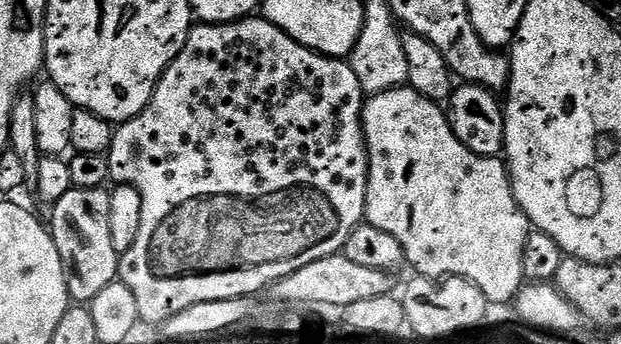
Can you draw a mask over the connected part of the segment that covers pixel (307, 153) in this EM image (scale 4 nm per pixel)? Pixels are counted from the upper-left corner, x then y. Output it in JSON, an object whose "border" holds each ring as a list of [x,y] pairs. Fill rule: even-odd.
{"border":[[[264,16],[240,18],[237,22],[201,22],[194,25],[193,29],[189,32],[187,44],[181,49],[179,56],[175,56],[175,60],[166,68],[163,76],[157,82],[157,87],[147,104],[147,108],[143,108],[143,112],[139,116],[135,116],[129,122],[120,123],[114,129],[113,143],[109,145],[107,155],[109,159],[110,179],[122,186],[135,188],[143,196],[143,224],[139,224],[139,237],[136,238],[135,244],[131,244],[129,251],[126,254],[120,255],[119,258],[119,281],[127,288],[131,288],[131,292],[135,296],[135,308],[137,309],[138,319],[142,323],[154,322],[154,324],[160,324],[171,320],[179,312],[183,312],[183,308],[191,308],[191,304],[203,304],[207,300],[231,300],[232,298],[257,296],[257,293],[264,286],[265,289],[272,287],[273,283],[279,279],[291,276],[291,272],[299,272],[299,268],[307,268],[307,264],[315,264],[315,260],[323,260],[332,254],[342,253],[347,244],[347,236],[351,236],[351,232],[355,232],[355,228],[362,225],[365,216],[369,157],[367,156],[365,137],[363,136],[363,124],[361,123],[362,105],[363,95],[361,93],[361,85],[359,84],[359,76],[355,76],[355,72],[349,66],[348,61],[340,58],[329,58],[326,54],[318,54],[316,50],[299,44],[291,36],[284,34],[278,26],[271,24]]]}

